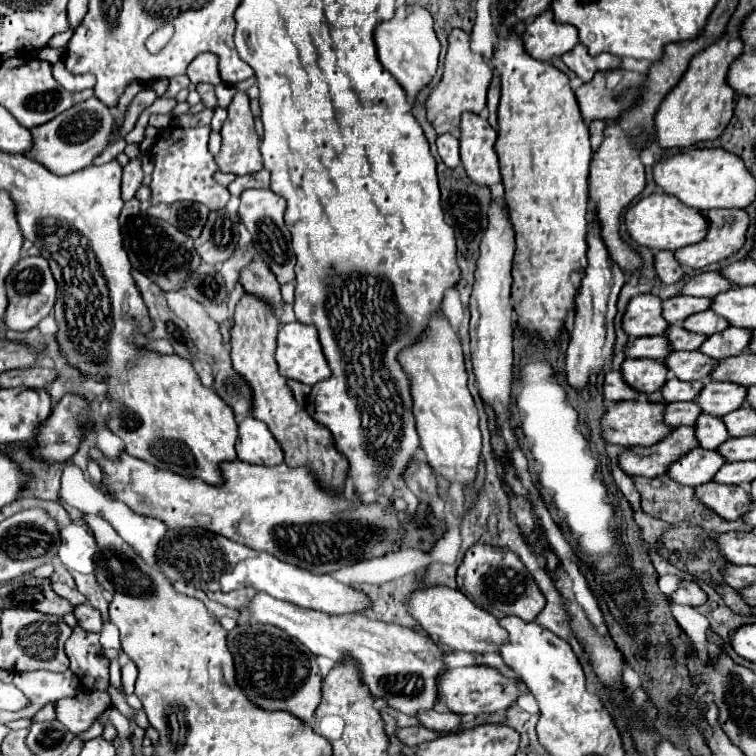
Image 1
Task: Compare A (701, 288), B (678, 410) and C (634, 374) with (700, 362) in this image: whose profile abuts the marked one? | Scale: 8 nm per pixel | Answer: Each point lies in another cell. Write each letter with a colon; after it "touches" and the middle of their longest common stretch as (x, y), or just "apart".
A: apart
B: apart
C: touches (666, 367)

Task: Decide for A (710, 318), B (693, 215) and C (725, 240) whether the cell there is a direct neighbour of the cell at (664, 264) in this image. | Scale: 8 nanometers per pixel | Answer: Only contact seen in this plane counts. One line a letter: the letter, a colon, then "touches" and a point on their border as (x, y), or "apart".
A: apart
B: touches (664, 250)
C: touches (679, 263)

